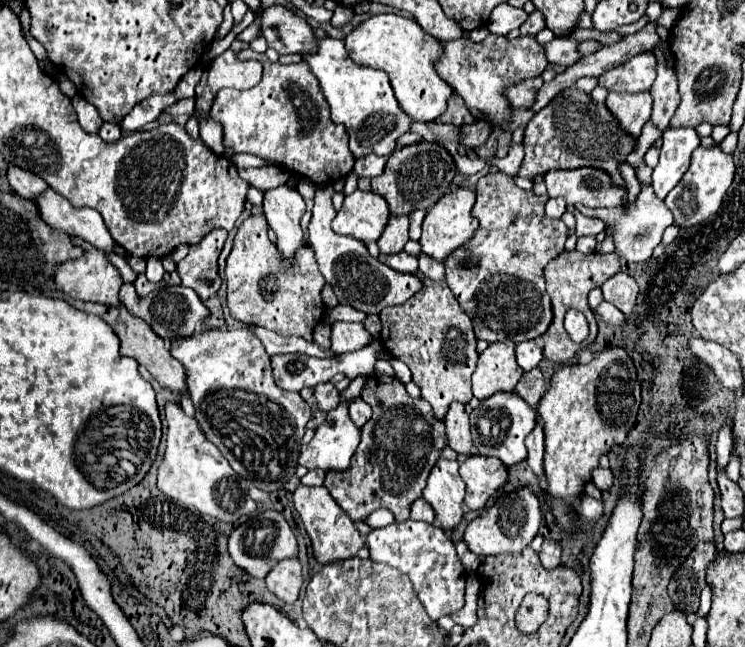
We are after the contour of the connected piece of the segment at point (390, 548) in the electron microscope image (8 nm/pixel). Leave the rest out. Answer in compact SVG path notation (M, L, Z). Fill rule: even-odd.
M406 519L382 529L372 529L366 537L366 547L370 551L370 559L398 567L410 577L418 599L432 619L440 619L442 615L450 615L464 607L466 571L456 555L452 539L446 535L444 529L424 521Z

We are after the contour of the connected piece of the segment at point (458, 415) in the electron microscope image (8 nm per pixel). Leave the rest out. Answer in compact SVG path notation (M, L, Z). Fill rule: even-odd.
M452 403L446 417L446 435L448 435L448 445L456 453L470 453L472 451L472 437L470 437L470 419L464 411L462 403Z

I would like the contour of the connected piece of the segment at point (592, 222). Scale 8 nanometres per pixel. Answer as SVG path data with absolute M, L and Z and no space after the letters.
M574 211L576 215L576 235L582 237L582 235L598 235L600 231L606 229L606 223L602 223L600 219L590 219L590 217L584 217L580 211Z

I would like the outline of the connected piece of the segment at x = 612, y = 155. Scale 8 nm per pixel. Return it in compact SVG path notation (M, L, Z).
M566 89L550 101L542 111L538 111L524 131L524 161L520 177L532 179L536 173L546 173L550 169L574 169L574 167L594 167L610 173L614 185L626 189L618 165L626 161L628 153L634 149L634 137L626 133L614 115L602 103L594 103L586 91Z

